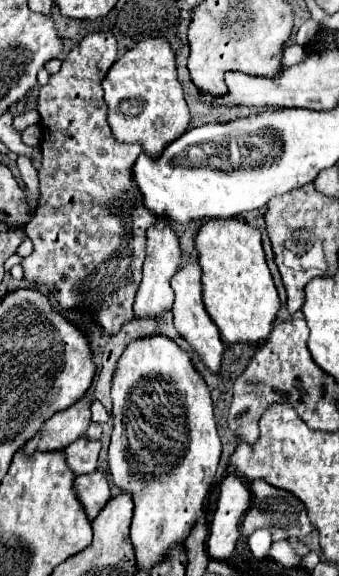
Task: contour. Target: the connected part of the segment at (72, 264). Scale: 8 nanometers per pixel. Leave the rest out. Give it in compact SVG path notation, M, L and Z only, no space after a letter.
M100 31L100 33L90 33L86 35L70 53L68 57L64 59L62 63L62 69L54 75L50 75L48 83L44 87L40 87L40 97L38 97L38 111L40 111L40 123L42 123L42 143L40 143L40 149L42 149L42 169L38 173L38 179L40 179L40 201L38 201L38 207L32 215L32 221L26 225L26 233L28 237L32 239L34 243L34 251L32 255L24 257L22 259L22 269L24 269L24 277L28 283L32 285L46 285L50 287L50 293L56 297L58 305L66 311L78 311L86 321L90 323L96 323L102 327L102 333L104 335L116 335L124 323L128 323L134 313L132 313L132 305L134 305L134 297L136 297L136 291L138 291L138 285L140 285L140 279L142 279L142 263L144 263L144 249L146 249L146 231L148 227L152 227L158 219L154 219L154 215L144 207L142 203L142 195L140 191L134 187L132 183L132 165L136 161L136 157L142 153L140 145L122 145L118 143L112 133L110 133L110 127L106 123L106 103L102 99L104 91L100 87L100 81L102 77L108 73L108 69L112 67L112 63L116 61L116 39L112 33L108 31Z

